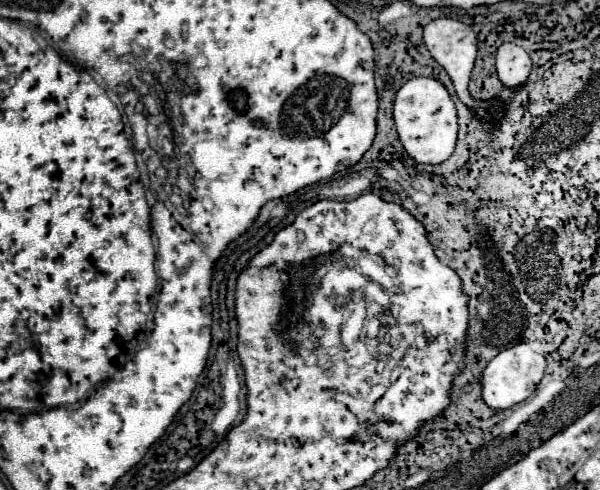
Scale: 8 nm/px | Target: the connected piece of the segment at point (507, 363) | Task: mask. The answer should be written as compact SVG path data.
M516 344L512 348L502 350L498 356L494 356L488 362L488 366L484 368L484 374L480 378L482 400L494 410L506 410L506 408L512 408L520 402L524 402L526 398L532 396L538 382L542 380L544 366L546 366L544 356L534 352L530 348L530 344Z

